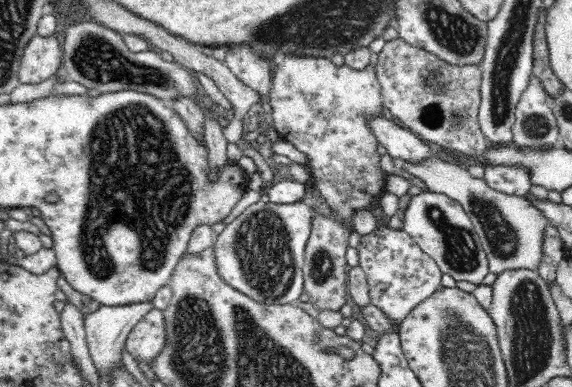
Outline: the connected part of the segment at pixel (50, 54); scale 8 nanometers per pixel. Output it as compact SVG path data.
M35 34L21 56L18 78L23 84L39 84L53 77L62 65L62 48L55 36Z

